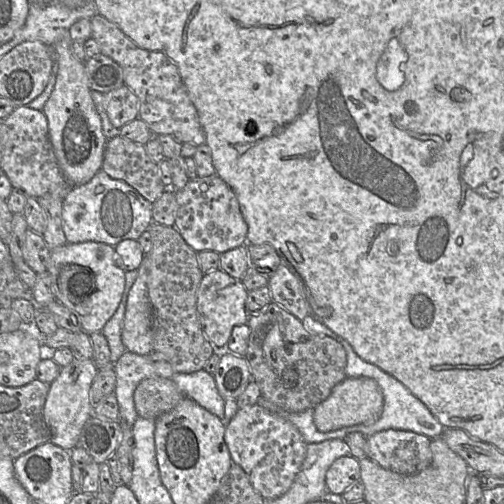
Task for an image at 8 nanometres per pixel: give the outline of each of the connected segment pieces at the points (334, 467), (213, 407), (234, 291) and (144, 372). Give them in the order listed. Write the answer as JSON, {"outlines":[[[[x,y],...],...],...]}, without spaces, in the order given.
{"outlines":[[[[351,455],[336,459],[326,473],[326,486],[328,492],[332,494],[342,495],[360,480],[359,461]]],[[[205,370],[194,373],[175,373],[171,379],[176,383],[181,392],[220,418],[224,423],[225,399],[220,395],[213,375]]],[[[221,269],[204,273],[197,291],[197,311],[205,336],[217,349],[226,349],[235,326],[247,325],[250,315],[245,307],[247,293],[241,280]]],[[[126,351],[114,363],[114,369],[116,372],[114,394],[119,405],[119,421],[132,427],[139,418],[133,399],[136,387],[144,379],[159,376],[148,356],[142,356],[129,351]]]]}

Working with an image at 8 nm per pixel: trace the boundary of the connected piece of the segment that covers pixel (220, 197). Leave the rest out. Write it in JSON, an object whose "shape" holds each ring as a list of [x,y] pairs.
{"shape":[[[219,175],[191,179],[183,189],[175,191],[175,195],[178,202],[175,227],[193,250],[212,250],[222,254],[247,244],[248,225],[239,201]]]}

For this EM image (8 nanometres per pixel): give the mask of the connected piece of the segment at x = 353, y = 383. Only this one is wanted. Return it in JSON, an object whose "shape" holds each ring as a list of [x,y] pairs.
{"shape":[[[368,377],[345,378],[337,384],[329,397],[314,408],[313,420],[321,432],[331,432],[343,427],[373,424],[383,411],[383,395],[377,382]]]}

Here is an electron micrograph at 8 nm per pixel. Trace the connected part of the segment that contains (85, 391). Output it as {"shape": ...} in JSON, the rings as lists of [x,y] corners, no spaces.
{"shape":[[[93,360],[77,361],[61,368],[59,376],[50,384],[44,405],[44,418],[51,430],[50,442],[64,450],[78,447],[86,422],[93,416],[90,389],[98,368]]]}

